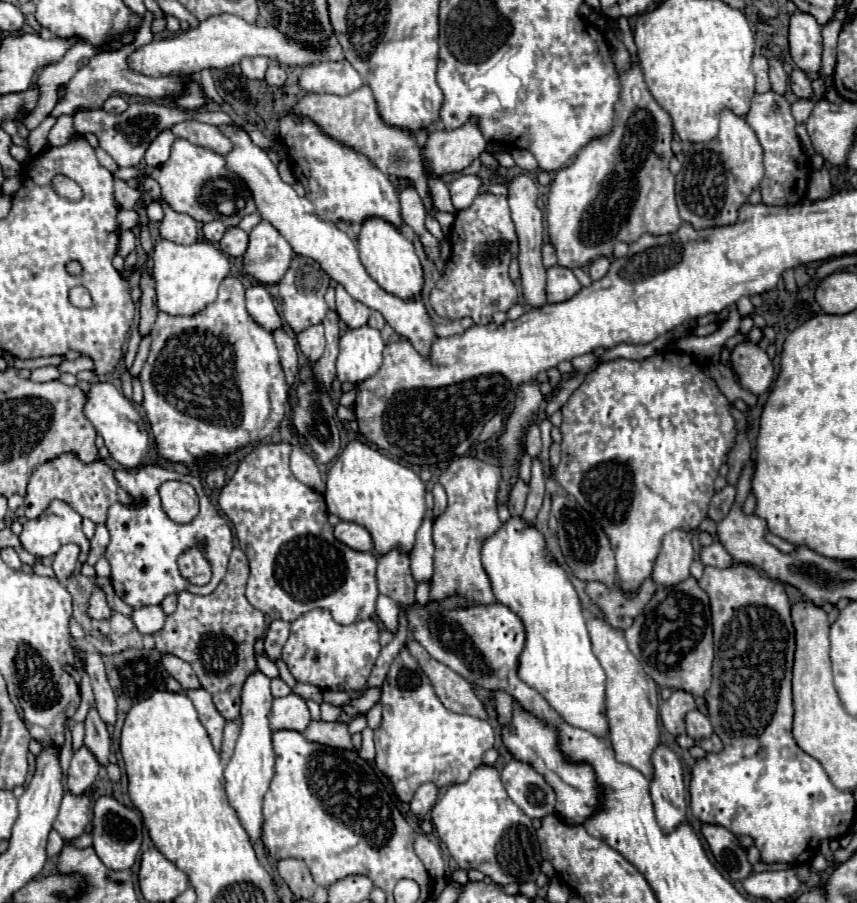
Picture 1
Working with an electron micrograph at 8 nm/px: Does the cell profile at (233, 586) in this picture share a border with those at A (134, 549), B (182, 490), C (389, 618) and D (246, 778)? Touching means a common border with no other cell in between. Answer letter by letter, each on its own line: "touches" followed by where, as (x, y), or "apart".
A: touches (216, 585)
B: apart
C: apart
D: touches (241, 692)

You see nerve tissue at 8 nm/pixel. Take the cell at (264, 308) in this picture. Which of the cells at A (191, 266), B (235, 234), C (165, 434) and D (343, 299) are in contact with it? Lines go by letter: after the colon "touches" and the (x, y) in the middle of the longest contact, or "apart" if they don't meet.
A: apart
B: apart
C: touches (251, 316)
D: apart

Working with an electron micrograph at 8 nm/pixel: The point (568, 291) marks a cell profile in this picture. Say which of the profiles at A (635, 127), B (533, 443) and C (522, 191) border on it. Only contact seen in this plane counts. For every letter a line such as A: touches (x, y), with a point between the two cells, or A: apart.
A: touches (564, 267)
B: apart
C: touches (546, 286)

